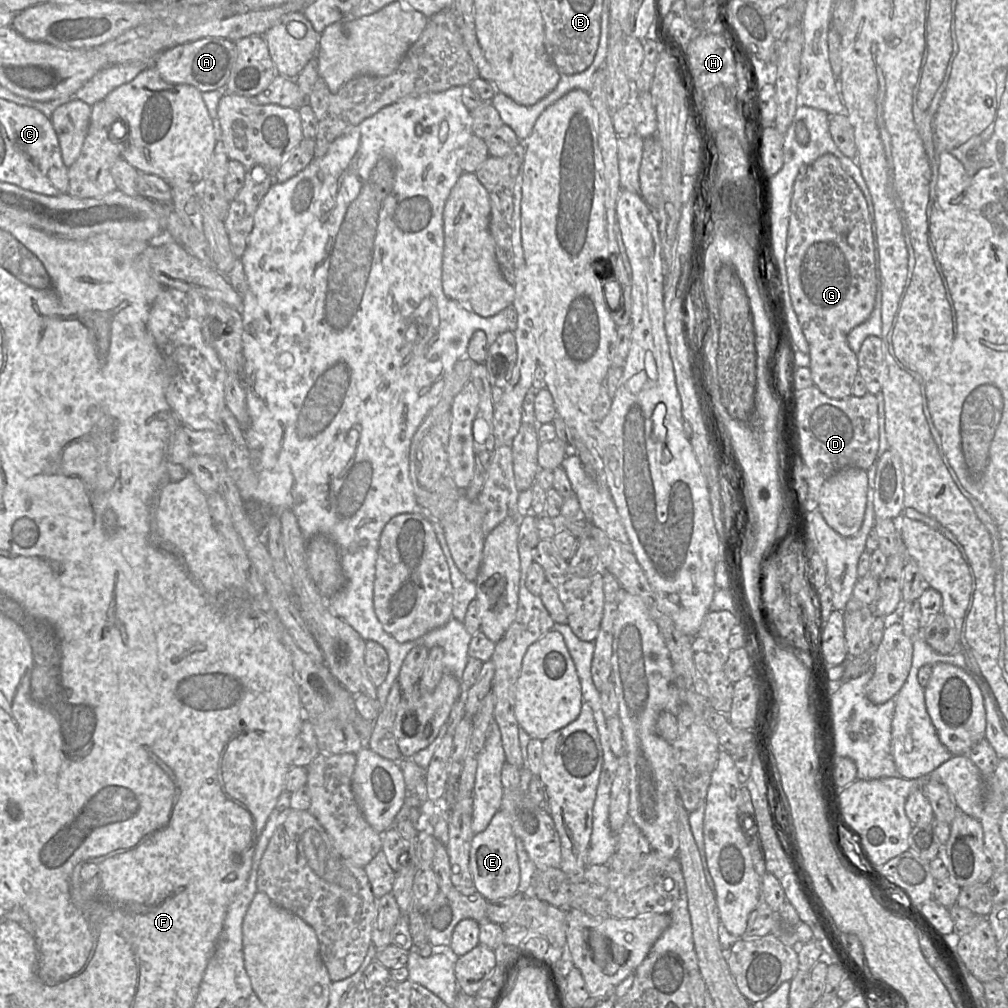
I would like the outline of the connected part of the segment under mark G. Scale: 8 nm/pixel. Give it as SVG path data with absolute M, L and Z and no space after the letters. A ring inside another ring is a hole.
M824 154L802 171L795 180L790 208L790 221L787 235L787 245L784 257L788 295L797 315L798 322L809 346L809 369L813 385L815 385L826 396L835 399L842 399L851 396L852 384L858 375L858 362L856 354L851 350L847 342L848 333L856 326L864 323L871 316L876 303L879 290L877 253L873 224L873 206L869 196L864 199L864 192L855 183L850 175L843 169L839 159L832 154Z

